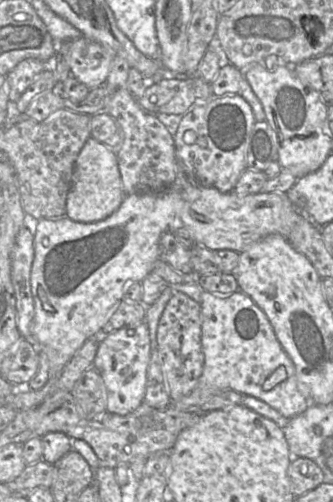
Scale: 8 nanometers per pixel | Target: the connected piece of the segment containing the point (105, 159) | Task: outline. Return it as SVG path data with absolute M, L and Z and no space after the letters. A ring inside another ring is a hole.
M90 137L75 162L66 201L66 217L82 223L104 220L119 208L125 196L117 153Z

